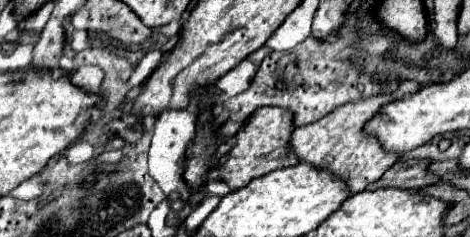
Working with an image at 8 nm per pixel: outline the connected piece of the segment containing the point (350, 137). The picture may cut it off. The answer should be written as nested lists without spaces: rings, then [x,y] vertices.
[[[376,95],[376,97],[370,97],[370,99],[346,103],[340,109],[334,109],[332,113],[322,117],[320,121],[314,121],[306,127],[296,127],[292,131],[292,137],[290,137],[290,143],[288,143],[290,151],[298,157],[300,163],[310,163],[316,169],[328,171],[328,173],[336,175],[338,179],[342,179],[348,185],[350,195],[364,191],[366,185],[378,181],[382,177],[382,173],[388,167],[392,167],[398,159],[396,153],[386,153],[378,145],[376,139],[368,137],[362,131],[362,125],[368,119],[372,119],[374,113],[388,101],[390,101],[390,97]]]

